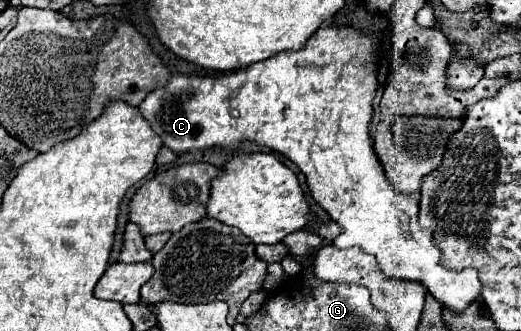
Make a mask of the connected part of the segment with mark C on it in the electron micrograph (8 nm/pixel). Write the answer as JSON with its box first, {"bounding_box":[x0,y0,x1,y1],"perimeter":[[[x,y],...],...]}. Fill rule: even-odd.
{"bounding_box":[140,27,482,315],"perimeter":[[[322,27],[306,41],[302,49],[282,51],[234,75],[174,75],[164,87],[158,87],[146,95],[146,99],[140,103],[140,113],[152,123],[152,129],[158,133],[162,143],[178,155],[204,149],[234,149],[242,141],[252,141],[256,145],[278,151],[298,165],[298,169],[306,175],[312,197],[342,227],[342,233],[334,239],[336,247],[360,247],[362,251],[372,253],[382,275],[390,279],[420,281],[444,309],[460,315],[472,303],[482,303],[482,283],[478,281],[478,273],[474,273],[474,269],[450,271],[440,265],[440,251],[432,243],[432,233],[420,229],[418,225],[418,203],[408,201],[402,193],[392,189],[372,149],[368,127],[374,113],[372,101],[378,87],[374,75],[374,49],[374,37],[360,35],[348,27]]]}

